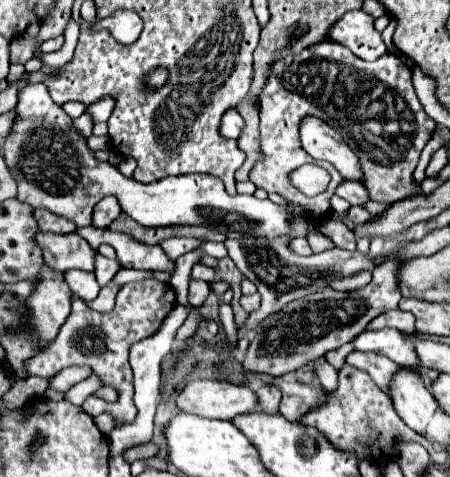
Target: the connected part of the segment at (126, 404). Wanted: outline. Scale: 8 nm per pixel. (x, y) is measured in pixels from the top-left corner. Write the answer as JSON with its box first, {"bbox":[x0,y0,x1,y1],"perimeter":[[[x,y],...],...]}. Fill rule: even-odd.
{"bbox":[23,278,175,428],"perimeter":[[[145,278],[141,282],[131,282],[121,286],[117,294],[117,304],[111,312],[95,312],[83,300],[73,300],[73,310],[65,324],[61,326],[53,344],[41,350],[37,356],[23,362],[23,370],[27,376],[53,378],[61,366],[89,366],[95,376],[99,376],[101,386],[111,386],[117,390],[115,402],[105,402],[97,394],[87,396],[83,410],[91,416],[109,414],[115,420],[115,426],[121,428],[125,424],[135,422],[137,408],[133,404],[133,372],[129,366],[129,348],[131,344],[149,338],[159,330],[165,316],[175,308],[175,292],[169,284],[159,282],[155,278]]]}

